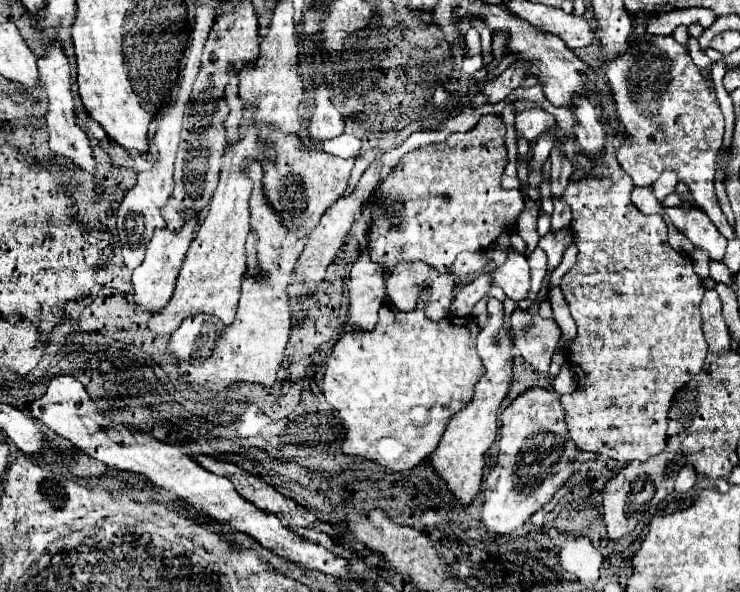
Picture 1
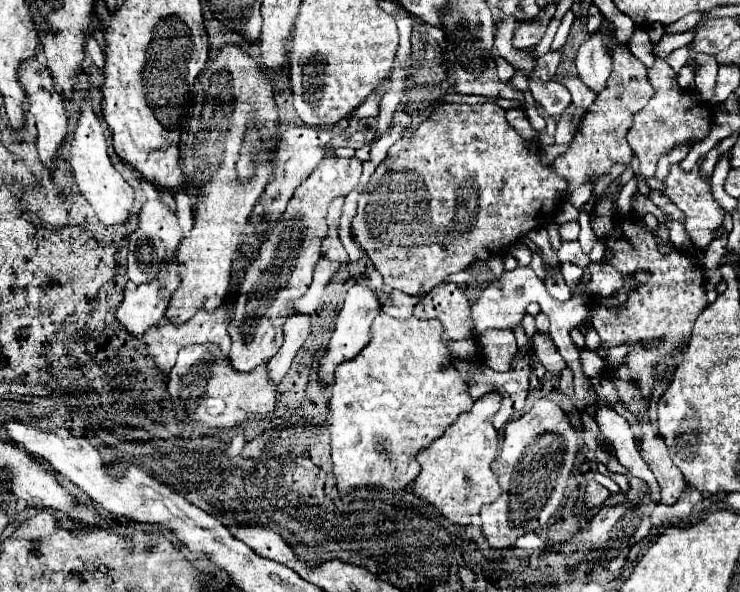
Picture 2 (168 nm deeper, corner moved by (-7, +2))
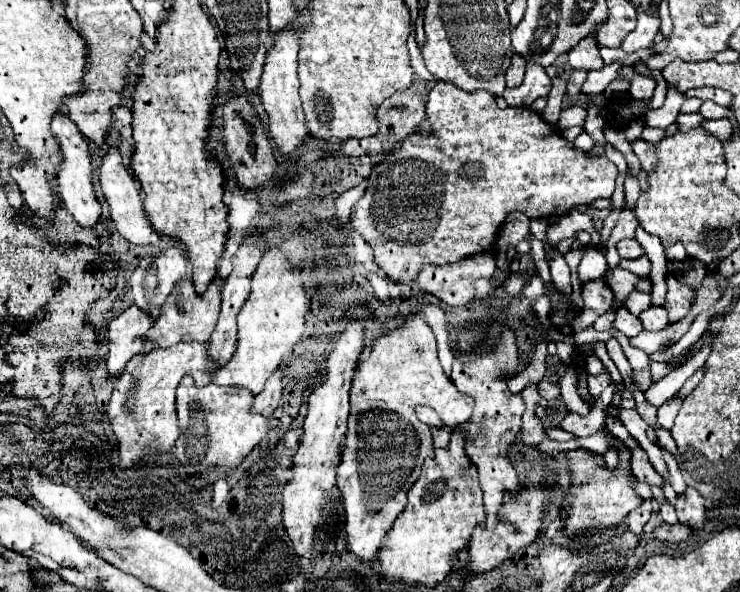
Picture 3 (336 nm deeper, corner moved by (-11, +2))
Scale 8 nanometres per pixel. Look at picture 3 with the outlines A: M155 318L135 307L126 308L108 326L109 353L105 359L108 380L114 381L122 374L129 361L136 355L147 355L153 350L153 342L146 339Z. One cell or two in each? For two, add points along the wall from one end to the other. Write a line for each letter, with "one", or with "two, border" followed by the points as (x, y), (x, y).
A: one

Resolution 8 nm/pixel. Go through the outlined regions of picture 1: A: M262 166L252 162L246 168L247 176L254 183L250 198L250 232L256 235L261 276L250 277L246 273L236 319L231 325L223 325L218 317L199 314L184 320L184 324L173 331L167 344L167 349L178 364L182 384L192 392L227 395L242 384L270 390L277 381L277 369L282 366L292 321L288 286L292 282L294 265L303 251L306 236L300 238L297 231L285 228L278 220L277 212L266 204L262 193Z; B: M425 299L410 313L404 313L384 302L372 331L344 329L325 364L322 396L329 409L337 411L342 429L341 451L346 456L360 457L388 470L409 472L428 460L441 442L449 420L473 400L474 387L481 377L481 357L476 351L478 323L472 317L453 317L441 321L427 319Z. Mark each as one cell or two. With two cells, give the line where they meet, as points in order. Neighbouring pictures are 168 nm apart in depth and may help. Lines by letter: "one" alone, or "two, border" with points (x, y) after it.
A: one
B: one

